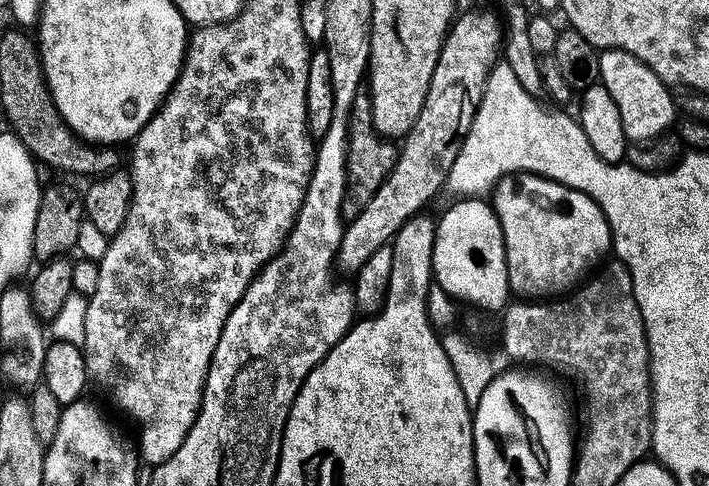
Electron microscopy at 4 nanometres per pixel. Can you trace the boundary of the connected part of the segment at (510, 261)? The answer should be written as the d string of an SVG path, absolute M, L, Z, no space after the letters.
M524 173L508 176L496 185L492 205L505 236L509 291L519 299L548 300L573 291L581 275L597 269L601 265L600 260L613 249L612 231L605 212L588 195L557 180Z

